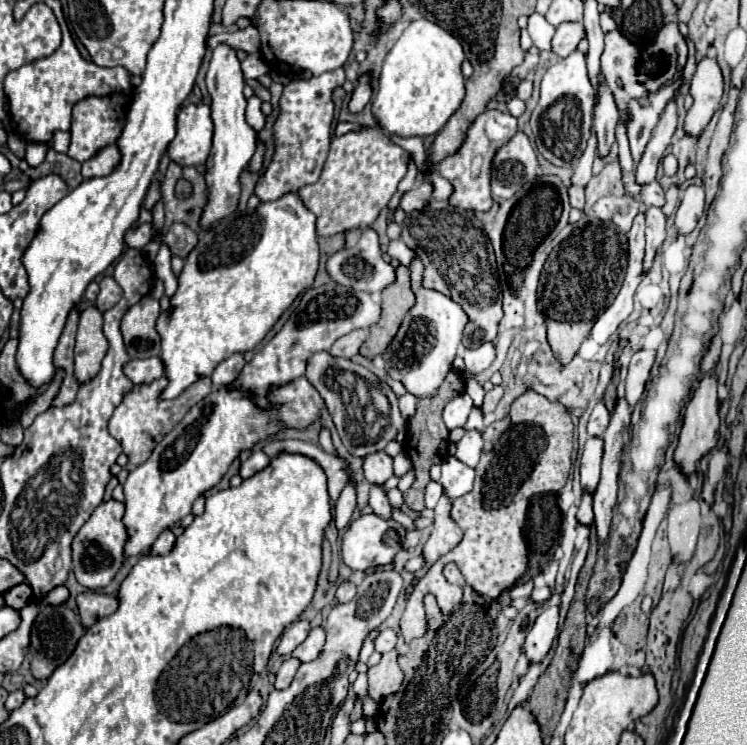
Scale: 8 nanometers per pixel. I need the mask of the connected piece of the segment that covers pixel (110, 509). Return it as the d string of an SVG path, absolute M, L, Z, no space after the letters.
M111 498L95 508L91 518L81 526L81 530L73 538L73 572L81 586L91 590L101 590L113 580L113 576L123 566L125 560L123 546L129 540L129 534L123 524L123 514L125 514L125 504Z

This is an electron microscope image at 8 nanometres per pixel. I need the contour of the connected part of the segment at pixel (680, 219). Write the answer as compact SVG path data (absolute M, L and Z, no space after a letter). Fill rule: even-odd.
M689 184L687 188L683 188L681 204L675 214L675 226L681 234L689 234L697 226L697 220L703 214L703 206L705 206L705 190L701 184Z

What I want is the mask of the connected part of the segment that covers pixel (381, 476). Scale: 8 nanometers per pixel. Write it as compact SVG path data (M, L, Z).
M387 452L369 454L365 456L363 470L369 484L383 484L387 478L393 476L393 458Z

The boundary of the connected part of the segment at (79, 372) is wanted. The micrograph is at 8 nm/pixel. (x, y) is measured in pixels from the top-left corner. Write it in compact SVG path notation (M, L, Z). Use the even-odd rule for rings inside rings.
M89 306L81 312L75 344L75 378L79 382L91 380L99 372L101 360L109 348L101 326L103 314L95 306Z

